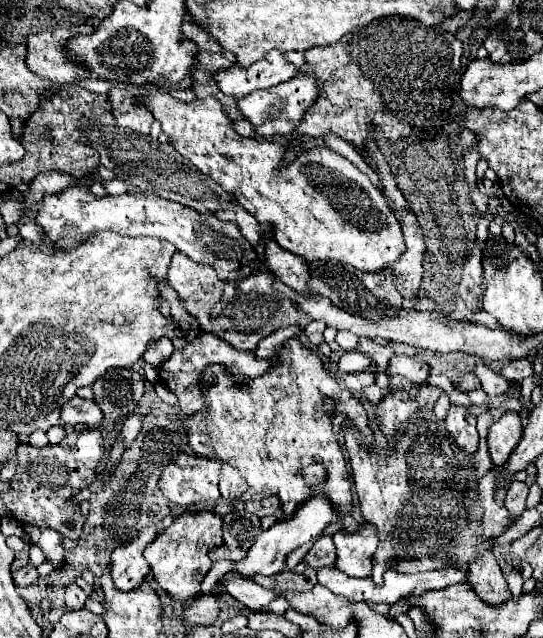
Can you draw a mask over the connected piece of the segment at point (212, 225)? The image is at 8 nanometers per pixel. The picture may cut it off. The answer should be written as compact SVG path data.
M71 186L59 194L47 194L39 206L35 220L53 240L53 244L61 248L79 246L95 230L111 230L123 236L155 236L161 240L169 240L193 262L211 266L221 280L227 280L231 272L253 264L253 260L257 258L253 246L241 236L237 224L219 220L217 216L199 214L193 208L185 208L153 194L107 194L97 198L89 188Z

